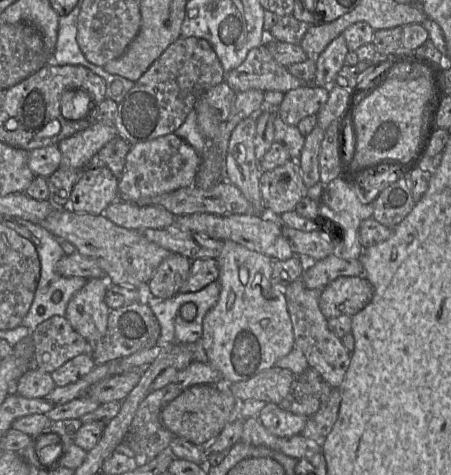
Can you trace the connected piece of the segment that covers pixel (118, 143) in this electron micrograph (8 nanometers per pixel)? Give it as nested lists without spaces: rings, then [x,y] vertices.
[[[116,137],[106,143],[86,164],[85,169],[107,167],[119,180],[122,177],[126,156],[131,145],[121,137]]]

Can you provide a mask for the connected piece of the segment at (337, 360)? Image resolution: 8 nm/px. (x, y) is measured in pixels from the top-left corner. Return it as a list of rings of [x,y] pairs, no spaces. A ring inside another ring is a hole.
[[[299,278],[283,290],[293,326],[295,348],[303,352],[309,367],[315,369],[333,389],[339,388],[349,367],[351,352],[345,348],[341,338],[329,329],[328,319],[320,310],[322,289],[309,289]]]

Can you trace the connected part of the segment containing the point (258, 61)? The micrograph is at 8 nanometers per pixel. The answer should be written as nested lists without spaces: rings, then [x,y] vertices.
[[[265,43],[251,49],[242,64],[225,74],[224,81],[237,93],[257,89],[285,94],[307,84],[277,63]]]

